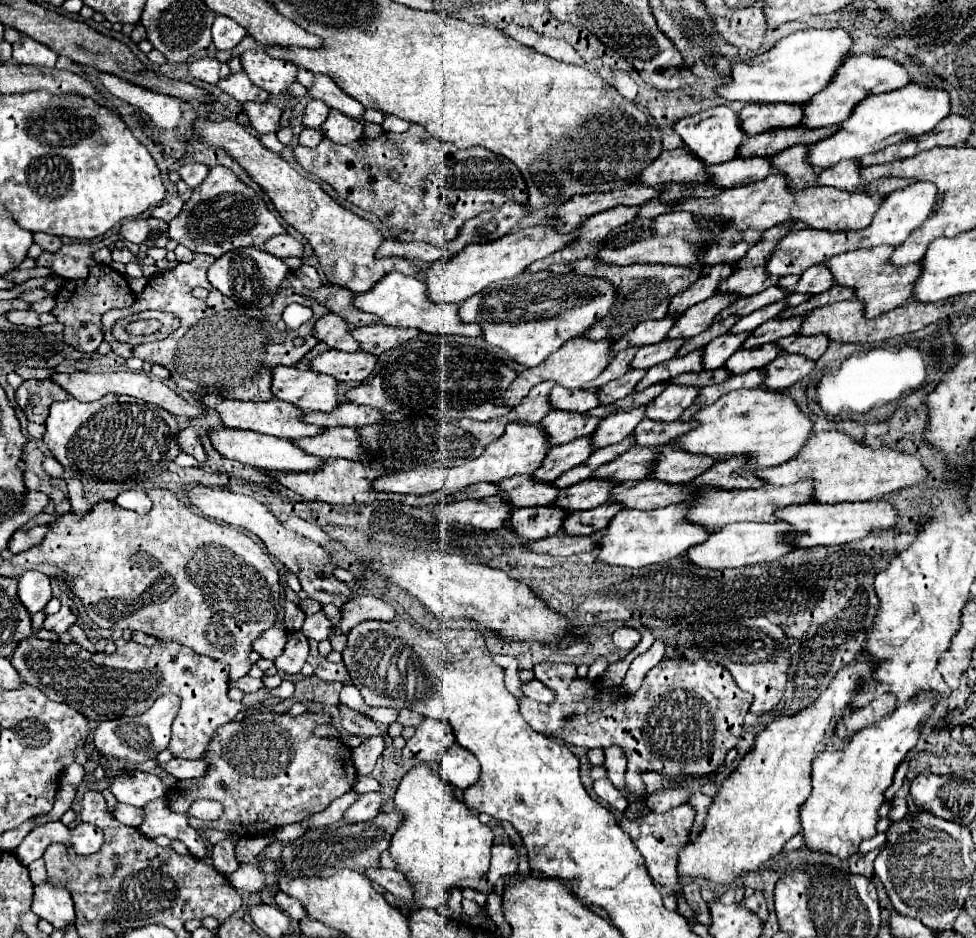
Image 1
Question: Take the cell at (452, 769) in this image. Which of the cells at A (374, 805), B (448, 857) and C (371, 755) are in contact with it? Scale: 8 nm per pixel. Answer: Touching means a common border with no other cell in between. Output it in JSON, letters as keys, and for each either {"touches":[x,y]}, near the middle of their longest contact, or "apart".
{"A":"apart","B":{"touches":[447,784]},"C":"apart"}

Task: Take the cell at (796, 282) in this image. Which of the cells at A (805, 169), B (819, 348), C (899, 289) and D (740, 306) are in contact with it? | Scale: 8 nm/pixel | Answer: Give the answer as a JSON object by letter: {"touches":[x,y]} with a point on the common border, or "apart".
{"A":"apart","B":"apart","C":{"touches":[830,272]},"D":{"touches":[782,289]}}

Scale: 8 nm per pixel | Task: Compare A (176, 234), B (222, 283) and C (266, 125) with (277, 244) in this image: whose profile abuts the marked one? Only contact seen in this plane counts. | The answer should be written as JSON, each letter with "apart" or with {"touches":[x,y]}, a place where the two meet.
{"A":{"touches":[270,237]},"B":{"touches":[271,254]},"C":"apart"}

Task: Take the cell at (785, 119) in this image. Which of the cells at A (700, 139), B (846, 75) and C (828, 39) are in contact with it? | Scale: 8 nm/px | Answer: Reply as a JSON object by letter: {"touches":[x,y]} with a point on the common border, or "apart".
{"A":{"touches":[740,124]},"B":{"touches":[801,116]},"C":{"touches":[775,102]}}

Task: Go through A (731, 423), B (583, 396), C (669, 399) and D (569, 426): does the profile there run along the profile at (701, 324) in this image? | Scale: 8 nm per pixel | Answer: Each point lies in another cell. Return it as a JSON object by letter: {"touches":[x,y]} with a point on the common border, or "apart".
{"A":"apart","B":"apart","C":"apart","D":"apart"}

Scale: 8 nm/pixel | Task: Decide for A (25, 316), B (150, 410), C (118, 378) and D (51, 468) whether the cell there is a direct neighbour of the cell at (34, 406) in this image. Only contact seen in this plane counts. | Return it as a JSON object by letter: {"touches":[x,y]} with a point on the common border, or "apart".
{"A":"apart","B":{"touches":[51,404]},"C":{"touches":[60,386]},"D":"apart"}

